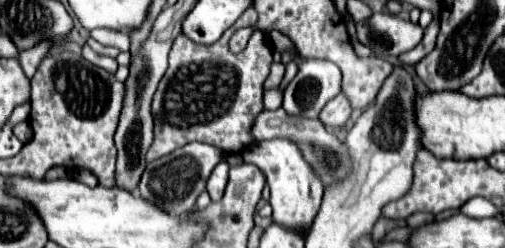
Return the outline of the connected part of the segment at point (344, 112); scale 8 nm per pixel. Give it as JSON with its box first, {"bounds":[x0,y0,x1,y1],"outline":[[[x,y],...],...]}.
{"bounds":[320,94,352,128],"outline":[[[338,94],[336,98],[332,98],[324,108],[322,108],[322,112],[320,112],[320,122],[324,124],[324,126],[328,126],[328,128],[340,128],[340,126],[344,126],[346,124],[346,120],[350,118],[350,114],[352,114],[352,108],[350,108],[350,104],[348,104],[348,100],[342,96],[342,94]]]}

